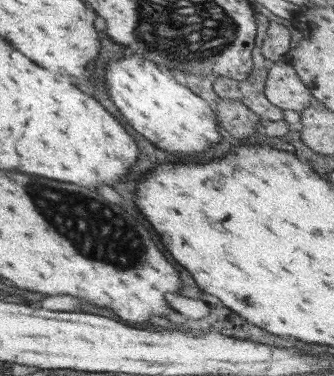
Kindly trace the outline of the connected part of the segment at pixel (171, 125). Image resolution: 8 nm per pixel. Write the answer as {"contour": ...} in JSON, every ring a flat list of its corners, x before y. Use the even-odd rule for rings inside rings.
{"contour":[[126,52,120,59,110,60,104,71,104,82,118,110,130,126,166,152,198,156,215,145,221,146,222,137,217,128,217,114,206,100,176,81,153,61]]}

